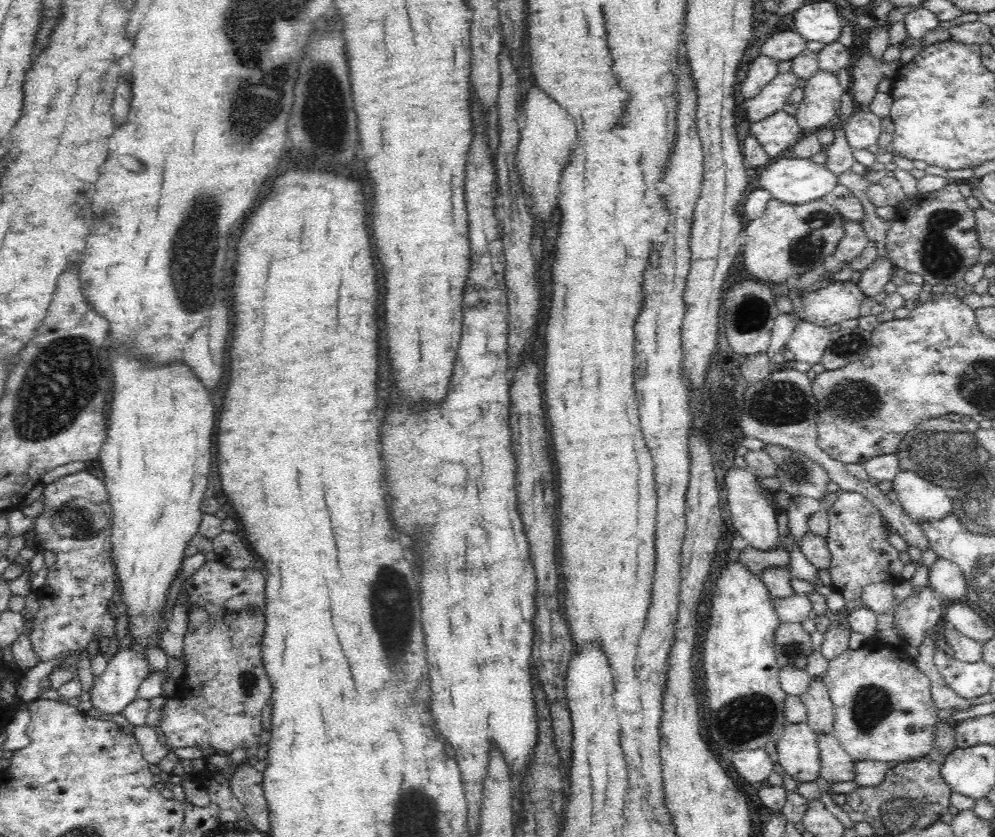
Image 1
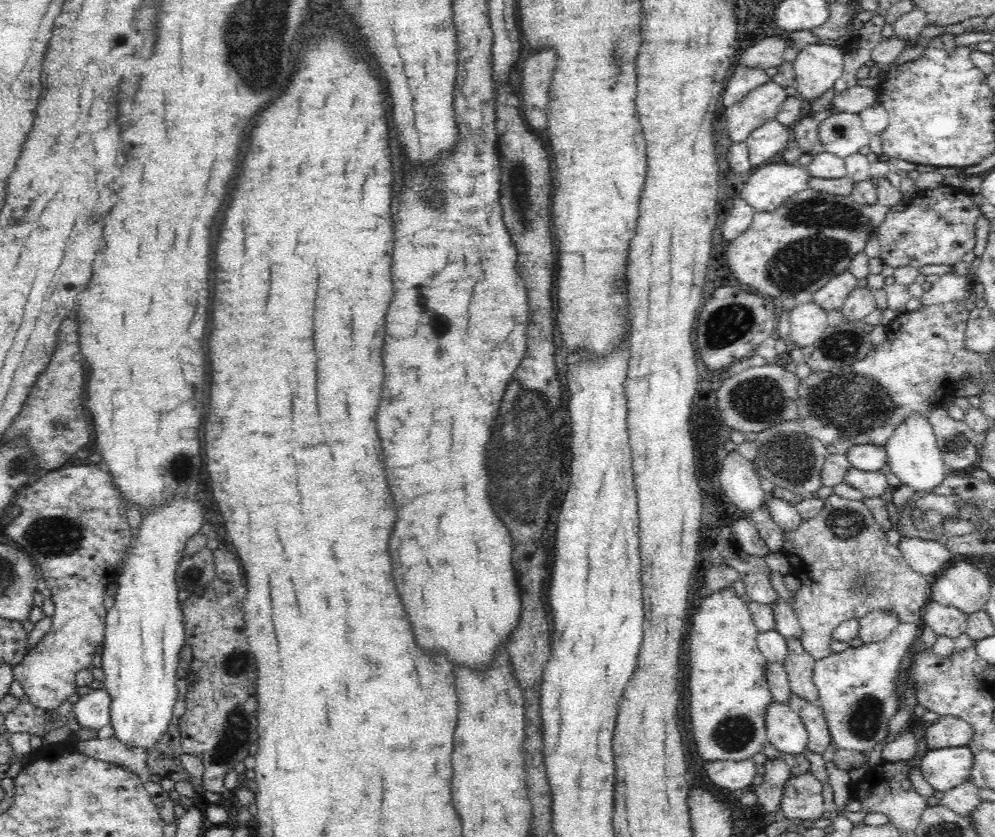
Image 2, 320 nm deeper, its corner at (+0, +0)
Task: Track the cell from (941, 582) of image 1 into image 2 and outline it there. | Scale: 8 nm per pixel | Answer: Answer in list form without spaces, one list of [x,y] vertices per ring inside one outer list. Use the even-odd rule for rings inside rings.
[[[902,537],[898,548],[910,569],[929,578],[944,572],[948,566],[960,560],[948,548],[933,541]]]

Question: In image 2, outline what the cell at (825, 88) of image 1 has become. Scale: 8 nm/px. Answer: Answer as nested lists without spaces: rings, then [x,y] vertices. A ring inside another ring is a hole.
[[[813,43],[803,47],[792,62],[797,96],[810,103],[818,101],[843,76],[845,48],[834,43]]]

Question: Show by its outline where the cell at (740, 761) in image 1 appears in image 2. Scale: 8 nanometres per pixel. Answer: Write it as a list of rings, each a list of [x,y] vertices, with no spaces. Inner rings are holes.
[[[751,758],[740,760],[714,760],[704,762],[704,772],[708,780],[724,790],[738,790],[752,785],[756,776],[756,763]]]

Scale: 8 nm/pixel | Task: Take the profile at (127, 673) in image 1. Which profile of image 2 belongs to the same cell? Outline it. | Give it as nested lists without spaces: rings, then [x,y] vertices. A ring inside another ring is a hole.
[[[104,689],[90,690],[73,704],[73,711],[79,726],[86,730],[100,730],[110,720],[110,694]]]

